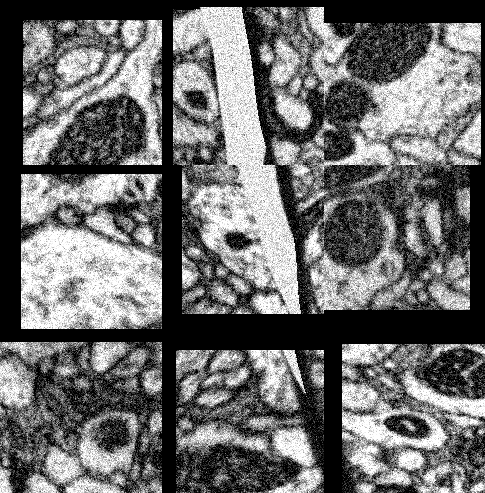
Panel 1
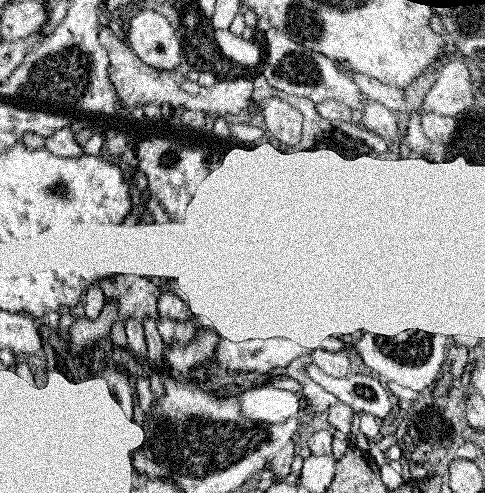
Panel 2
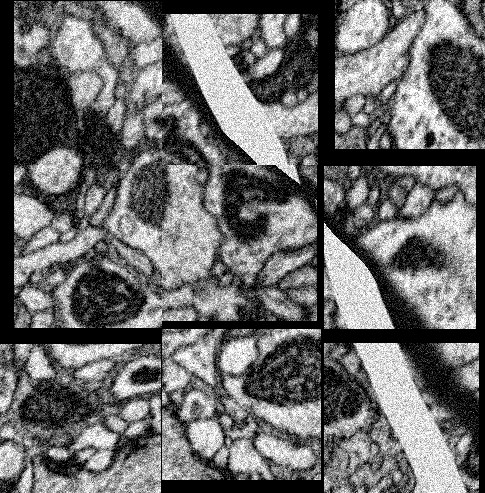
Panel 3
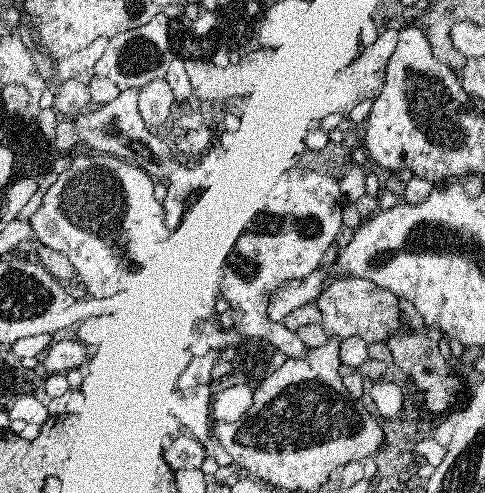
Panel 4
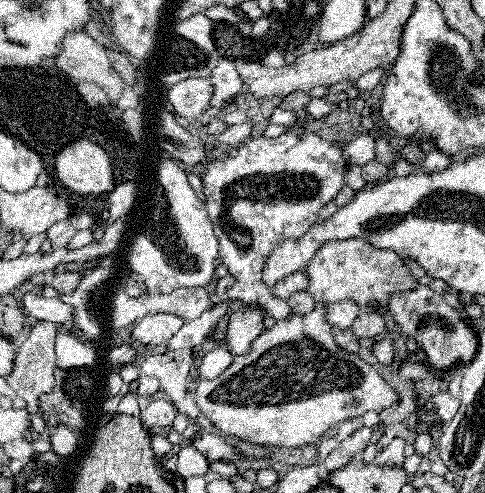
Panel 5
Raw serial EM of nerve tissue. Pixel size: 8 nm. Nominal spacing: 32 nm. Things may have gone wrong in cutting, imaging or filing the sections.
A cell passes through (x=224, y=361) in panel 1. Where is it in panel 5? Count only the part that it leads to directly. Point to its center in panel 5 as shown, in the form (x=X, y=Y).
(x=297, y=283)

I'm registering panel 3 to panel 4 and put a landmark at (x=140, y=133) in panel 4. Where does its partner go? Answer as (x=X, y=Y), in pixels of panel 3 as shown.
(x=194, y=138)

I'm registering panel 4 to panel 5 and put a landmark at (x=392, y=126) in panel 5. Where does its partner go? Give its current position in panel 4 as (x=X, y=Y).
(x=378, y=156)

